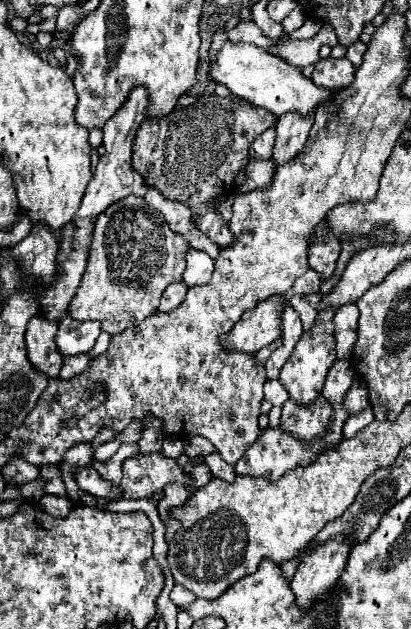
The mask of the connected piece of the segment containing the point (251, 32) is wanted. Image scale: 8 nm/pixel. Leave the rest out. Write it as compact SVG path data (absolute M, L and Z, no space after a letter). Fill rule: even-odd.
M240 22L236 28L228 32L228 40L232 44L254 44L262 50L272 50L276 46L276 40L264 36L254 22Z

